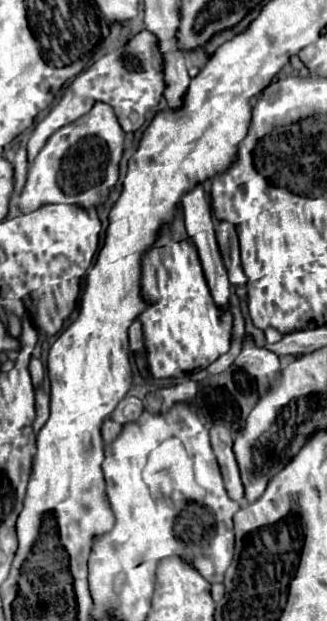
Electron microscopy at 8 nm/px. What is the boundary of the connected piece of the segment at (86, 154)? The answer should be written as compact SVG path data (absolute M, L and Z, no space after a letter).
M94 103L84 117L60 127L36 155L28 169L26 187L20 195L20 211L32 213L48 203L74 203L84 209L104 203L110 187L118 181L118 163L124 153L124 139L126 133L110 105Z

